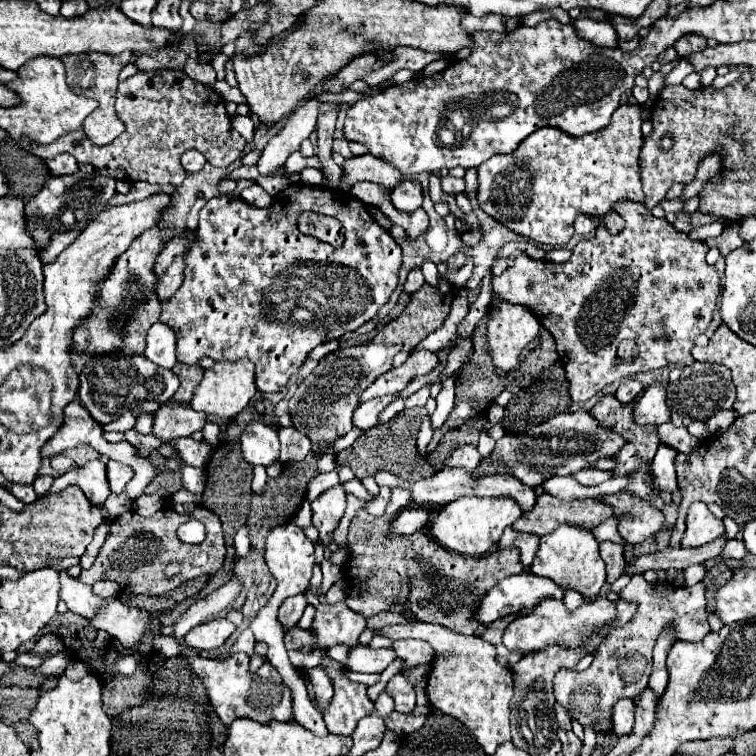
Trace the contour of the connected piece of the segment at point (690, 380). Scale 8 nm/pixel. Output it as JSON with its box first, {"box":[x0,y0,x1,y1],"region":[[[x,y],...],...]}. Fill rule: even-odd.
{"box":[666,362,736,426],"region":[[[694,362],[692,366],[682,368],[682,376],[676,382],[668,384],[666,392],[666,404],[672,412],[670,420],[674,426],[688,426],[694,420],[704,422],[720,410],[730,410],[734,400],[736,388],[730,370],[720,364],[704,364],[704,362]]]}

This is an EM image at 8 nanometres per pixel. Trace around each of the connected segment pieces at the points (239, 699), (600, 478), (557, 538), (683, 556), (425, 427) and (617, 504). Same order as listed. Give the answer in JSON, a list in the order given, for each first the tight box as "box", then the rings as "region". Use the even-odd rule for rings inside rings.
[{"box":[184,646,294,726],"region":[[[184,646],[184,658],[188,658],[192,672],[196,672],[198,678],[202,678],[210,704],[218,718],[228,726],[236,718],[248,718],[252,716],[254,722],[292,722],[294,720],[294,710],[292,710],[292,692],[290,688],[282,682],[278,670],[270,664],[264,662],[260,670],[254,674],[248,672],[248,656],[246,654],[230,654],[224,660],[208,660],[198,654],[194,654],[190,648]]]},{"box":[574,468,612,486],"region":[[[594,468],[594,470],[580,470],[580,474],[576,474],[574,478],[578,478],[578,482],[584,484],[584,486],[598,486],[598,484],[602,484],[604,480],[610,480],[612,474]]]},{"box":[530,526,606,598],"region":[[[560,526],[552,534],[540,538],[540,550],[530,564],[530,572],[554,580],[562,590],[576,590],[584,598],[598,598],[600,588],[606,582],[604,560],[598,554],[598,542],[594,534],[574,526]]]},{"box":[626,536,726,574],"region":[[[726,536],[718,538],[716,542],[710,542],[708,546],[700,546],[700,550],[680,550],[680,548],[664,548],[660,552],[640,556],[634,564],[626,566],[626,574],[644,574],[646,570],[668,570],[668,568],[678,568],[684,570],[692,564],[702,564],[704,560],[716,558],[720,550],[726,544]]]},{"box":[416,418,434,458],"region":[[[424,418],[422,426],[420,426],[420,432],[418,432],[418,438],[416,438],[416,446],[418,446],[418,452],[420,452],[422,458],[426,456],[426,446],[430,444],[432,434],[434,434],[434,432],[432,432],[432,428],[430,428],[430,418]]]},{"box":[598,492,664,544],"region":[[[618,492],[600,496],[598,500],[614,510],[614,518],[618,518],[618,532],[630,544],[644,542],[644,538],[654,536],[664,524],[662,512],[636,494]]]}]

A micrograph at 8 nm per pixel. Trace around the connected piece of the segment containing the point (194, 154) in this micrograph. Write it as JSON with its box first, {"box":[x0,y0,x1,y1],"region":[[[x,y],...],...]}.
{"box":[182,150,206,172],"region":[[[188,150],[182,154],[182,166],[186,172],[198,172],[206,164],[206,158],[198,150]]]}

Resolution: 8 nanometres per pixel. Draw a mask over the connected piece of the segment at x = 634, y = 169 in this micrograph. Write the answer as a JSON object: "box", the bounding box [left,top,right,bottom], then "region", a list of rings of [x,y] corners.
{"box":[478,104,644,246],"region":[[[622,104],[614,110],[610,124],[596,134],[570,138],[568,134],[550,126],[536,130],[536,134],[530,134],[512,154],[492,156],[488,162],[484,162],[484,166],[478,166],[480,208],[516,234],[522,234],[540,244],[564,246],[574,234],[574,220],[578,214],[604,216],[614,208],[618,200],[642,202],[644,192],[640,190],[638,166],[638,154],[644,142],[641,123],[639,105]]]}

